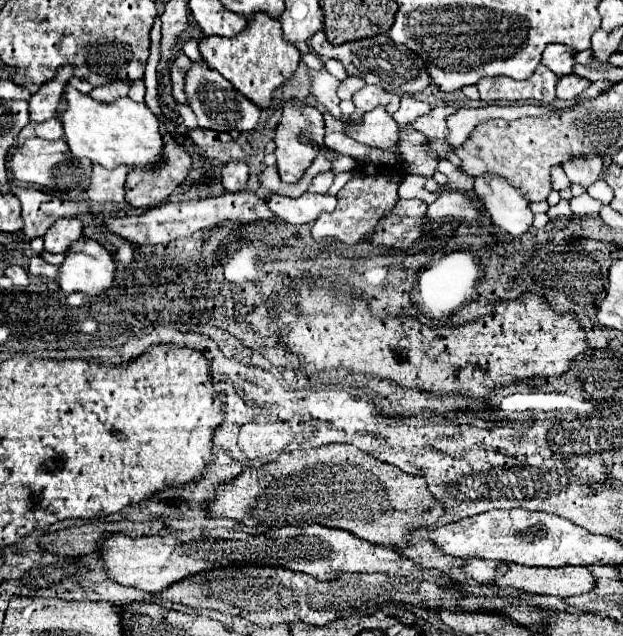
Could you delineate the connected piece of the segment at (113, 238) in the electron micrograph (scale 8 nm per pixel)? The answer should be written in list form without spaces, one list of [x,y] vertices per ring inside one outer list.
[[[103,228],[103,233],[107,240],[116,246],[116,257],[119,262],[124,265],[126,269],[129,269],[133,261],[133,248],[131,243],[116,234],[110,233],[107,228]]]

